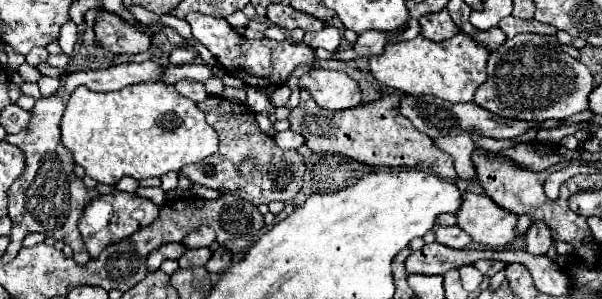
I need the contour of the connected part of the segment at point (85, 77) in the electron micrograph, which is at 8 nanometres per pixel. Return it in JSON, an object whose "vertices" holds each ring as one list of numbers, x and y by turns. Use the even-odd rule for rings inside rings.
{"vertices":[[156,61,146,63,126,63,98,71,76,71,62,79,62,91,72,93,78,85,88,87,90,91,120,91,126,85,144,83,144,81,160,81,162,65]]}

